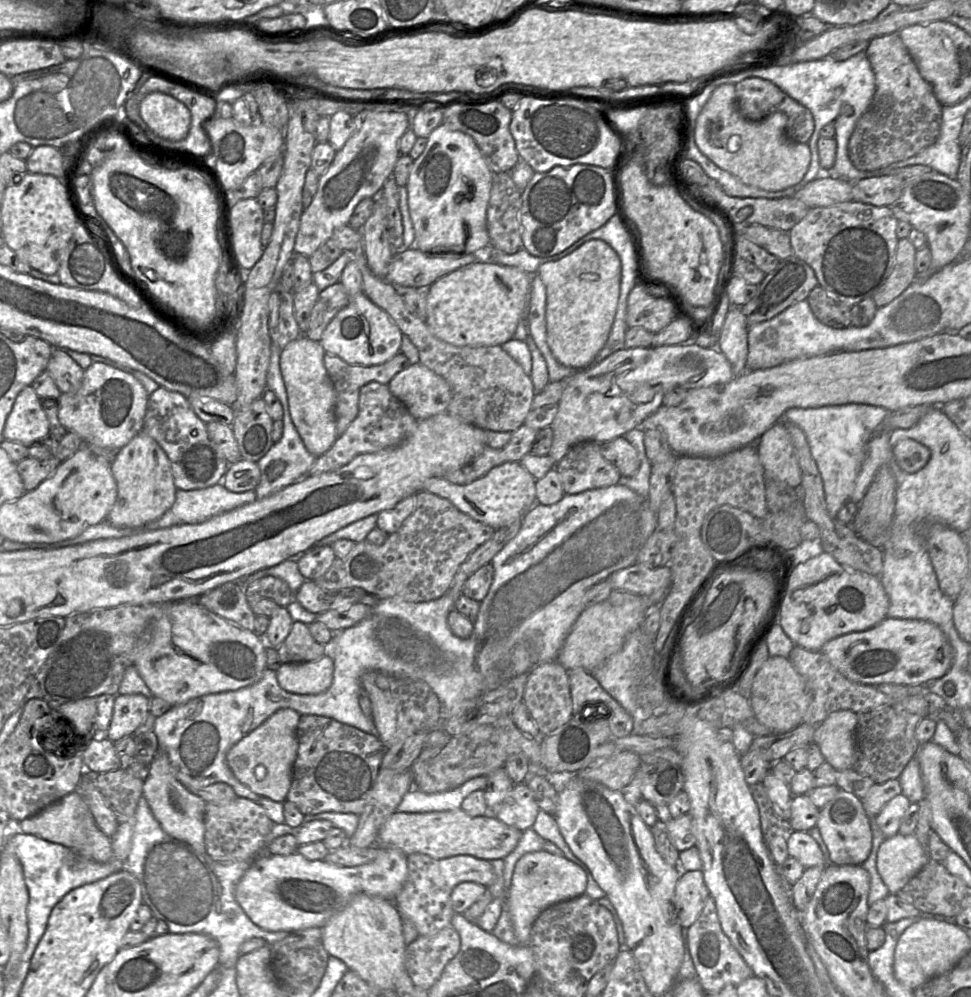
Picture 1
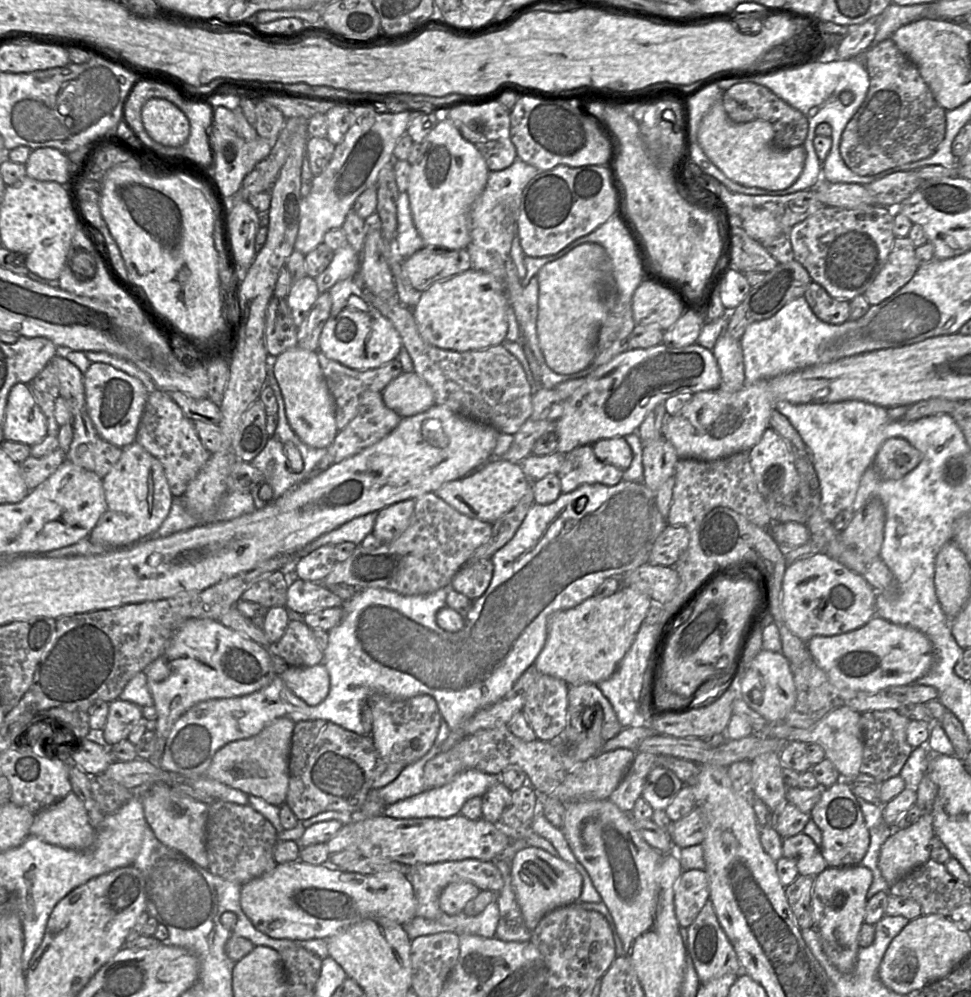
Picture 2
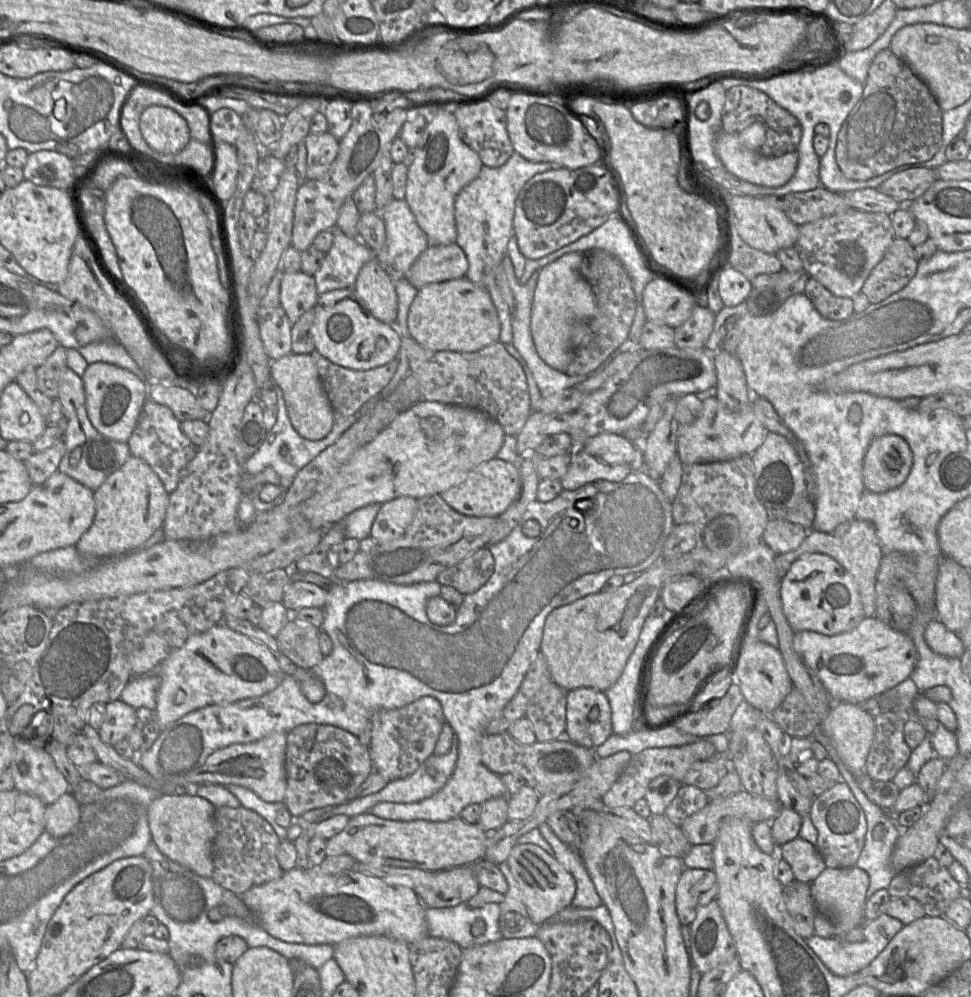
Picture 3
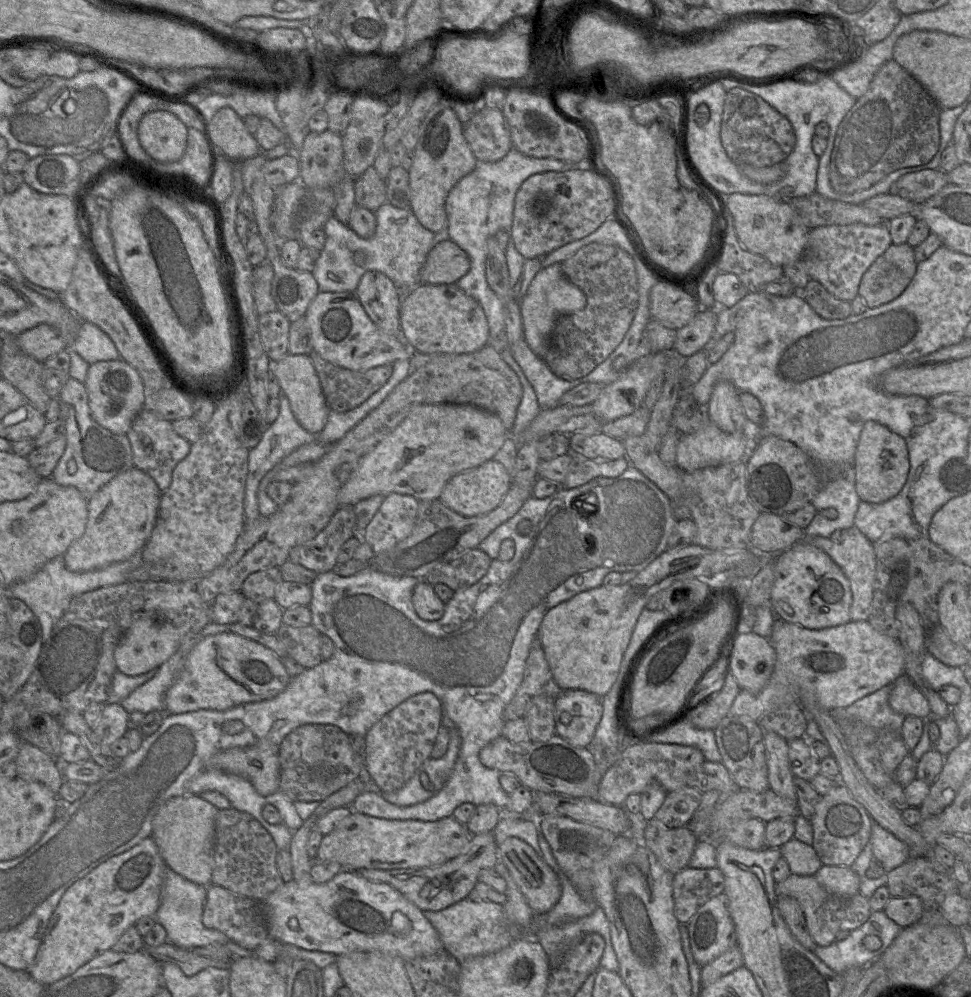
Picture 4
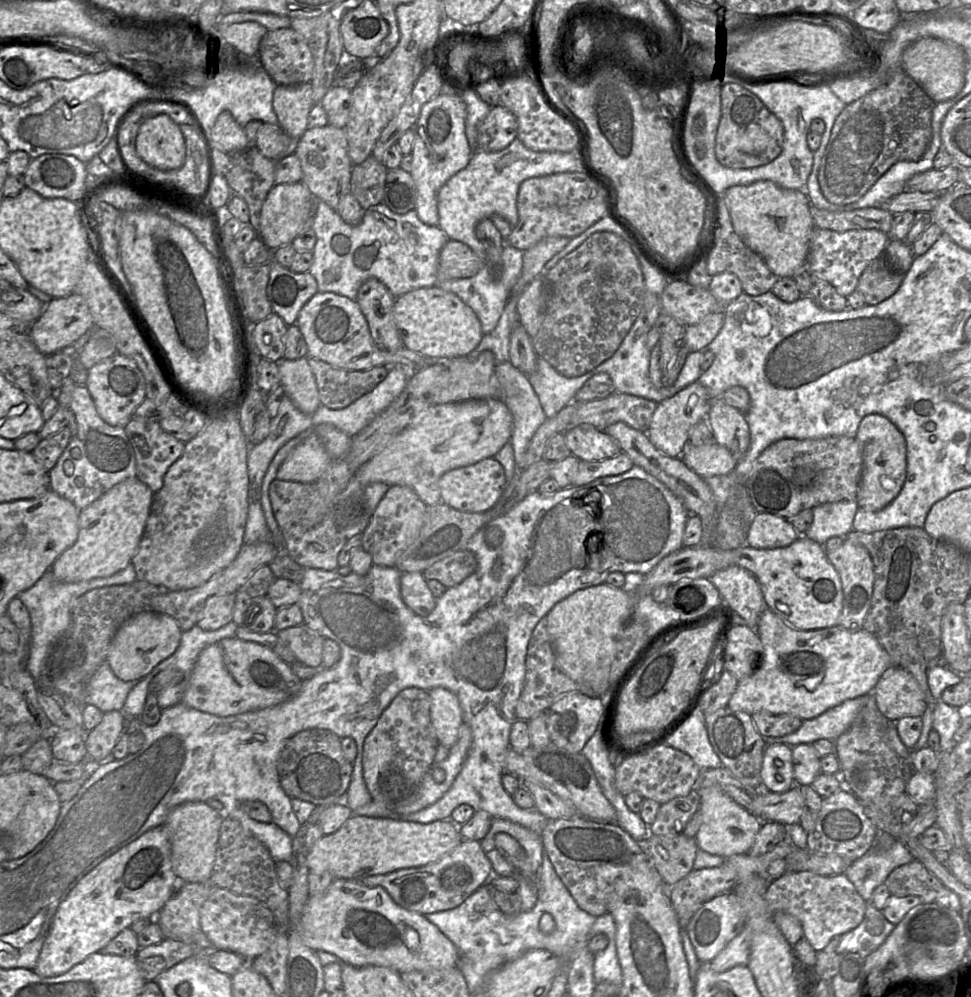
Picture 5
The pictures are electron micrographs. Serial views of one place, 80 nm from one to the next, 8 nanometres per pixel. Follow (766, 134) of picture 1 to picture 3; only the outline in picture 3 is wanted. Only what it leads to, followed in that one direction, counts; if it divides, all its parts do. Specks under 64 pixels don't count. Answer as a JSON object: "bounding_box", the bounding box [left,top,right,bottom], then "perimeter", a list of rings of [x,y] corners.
{"bounding_box":[715,122,798,187],"perimeter":[[[755,122],[739,133],[726,133],[720,129],[715,138],[715,152],[724,167],[740,180],[758,186],[780,187],[795,174],[798,165],[797,150],[780,157],[765,157],[760,148],[766,139],[763,123]]]}

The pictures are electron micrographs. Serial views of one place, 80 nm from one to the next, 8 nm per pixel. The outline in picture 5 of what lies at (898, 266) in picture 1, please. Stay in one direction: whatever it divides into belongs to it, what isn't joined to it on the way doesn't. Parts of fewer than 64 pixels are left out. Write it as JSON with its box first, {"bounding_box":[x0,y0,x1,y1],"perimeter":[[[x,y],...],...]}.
{"bounding_box":[856,256,904,305],"perimeter":[[[881,256],[867,266],[856,290],[863,295],[866,305],[876,305],[895,294],[904,277],[904,273],[893,271]]]}

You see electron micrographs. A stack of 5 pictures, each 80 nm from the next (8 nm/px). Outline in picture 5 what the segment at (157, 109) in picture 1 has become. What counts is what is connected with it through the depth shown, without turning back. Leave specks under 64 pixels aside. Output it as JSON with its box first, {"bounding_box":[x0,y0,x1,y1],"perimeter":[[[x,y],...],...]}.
{"bounding_box":[137,112,186,171],"perimeter":[[[164,112],[148,115],[138,129],[137,155],[160,171],[180,168],[186,158],[186,145],[180,125]]]}

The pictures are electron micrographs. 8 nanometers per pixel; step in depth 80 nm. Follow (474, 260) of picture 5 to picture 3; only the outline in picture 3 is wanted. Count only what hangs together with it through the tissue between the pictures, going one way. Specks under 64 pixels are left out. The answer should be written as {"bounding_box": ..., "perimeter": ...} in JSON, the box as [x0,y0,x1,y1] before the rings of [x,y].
{"bounding_box":[405,243,469,290],"perimeter":[[[456,243],[430,245],[413,263],[405,278],[418,290],[434,284],[466,277],[469,262]]]}

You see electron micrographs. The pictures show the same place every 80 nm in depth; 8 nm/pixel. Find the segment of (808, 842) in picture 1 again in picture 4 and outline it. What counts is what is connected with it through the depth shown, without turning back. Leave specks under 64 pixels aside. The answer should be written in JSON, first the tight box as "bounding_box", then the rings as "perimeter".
{"bounding_box":[780,838,822,876],"perimeter":[[[795,838],[781,846],[780,851],[791,874],[814,876],[822,866],[814,848]]]}

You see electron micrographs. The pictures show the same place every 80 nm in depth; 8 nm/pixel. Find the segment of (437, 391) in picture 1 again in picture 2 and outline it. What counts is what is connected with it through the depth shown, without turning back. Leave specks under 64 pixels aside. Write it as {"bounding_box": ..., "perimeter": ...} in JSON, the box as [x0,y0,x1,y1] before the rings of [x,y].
{"bounding_box":[382,371,436,418],"perimeter":[[[414,371],[394,378],[382,391],[382,398],[402,418],[425,412],[436,404],[431,387]]]}

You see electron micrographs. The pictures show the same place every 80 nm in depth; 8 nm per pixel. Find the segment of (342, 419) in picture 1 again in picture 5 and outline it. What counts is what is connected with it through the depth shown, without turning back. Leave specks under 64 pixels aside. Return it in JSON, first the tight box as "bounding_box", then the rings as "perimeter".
{"bounding_box":[307,358,390,409],"perimeter":[[[307,358],[316,380],[320,402],[330,409],[349,406],[381,383],[390,369],[375,366],[369,370],[343,370],[322,360]]]}

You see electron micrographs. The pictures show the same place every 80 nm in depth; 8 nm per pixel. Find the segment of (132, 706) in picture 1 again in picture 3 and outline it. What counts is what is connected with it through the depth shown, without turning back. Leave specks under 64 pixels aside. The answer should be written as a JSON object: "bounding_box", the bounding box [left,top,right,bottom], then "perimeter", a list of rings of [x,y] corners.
{"bounding_box":[98,700,137,746],"perimeter":[[[120,700],[113,701],[106,704],[98,735],[105,744],[114,746],[126,739],[137,724],[136,709]]]}

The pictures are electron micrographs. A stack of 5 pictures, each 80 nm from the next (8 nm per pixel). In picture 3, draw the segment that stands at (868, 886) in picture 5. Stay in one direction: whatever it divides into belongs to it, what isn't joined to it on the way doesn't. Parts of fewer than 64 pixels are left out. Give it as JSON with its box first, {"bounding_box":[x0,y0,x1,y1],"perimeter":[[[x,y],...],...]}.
{"bounding_box":[839,765,902,899],"perimeter":[[[839,765],[839,770],[841,774],[841,780],[847,783],[847,785],[850,787],[853,795],[862,807],[867,821],[865,844],[855,866],[866,871],[869,875],[869,887],[866,892],[866,897],[868,899],[876,891],[880,889],[887,889],[892,878],[896,874],[896,871],[892,866],[891,856],[902,829],[895,821],[896,815],[891,815],[887,810],[872,802],[865,795],[859,786],[857,777],[855,777],[842,765]]]}

